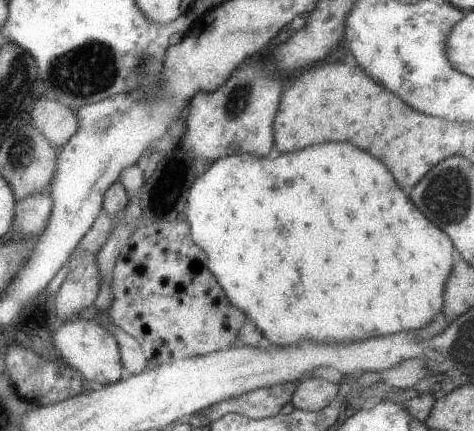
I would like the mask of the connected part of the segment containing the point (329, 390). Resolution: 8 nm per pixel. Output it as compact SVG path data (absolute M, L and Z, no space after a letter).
M310 378L299 382L291 394L290 402L294 409L317 411L326 405L332 405L339 385L326 379Z

